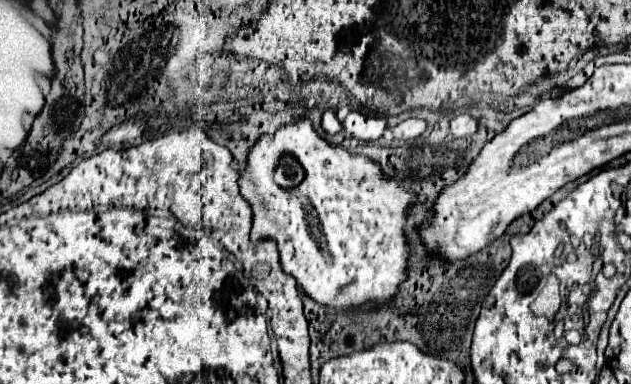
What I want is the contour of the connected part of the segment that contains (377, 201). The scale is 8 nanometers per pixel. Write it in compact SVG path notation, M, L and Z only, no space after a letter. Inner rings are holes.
M310 120L288 124L274 136L262 136L248 156L248 164L240 176L242 196L254 210L254 240L274 238L280 250L282 268L296 278L300 288L324 306L348 310L368 300L384 302L396 294L396 286L404 280L408 248L404 246L404 208L414 202L414 194L386 180L380 166L366 156L352 156L342 146L332 146L320 138ZM290 162L300 164L304 178L298 186L286 188L278 184L278 170L286 172Z

